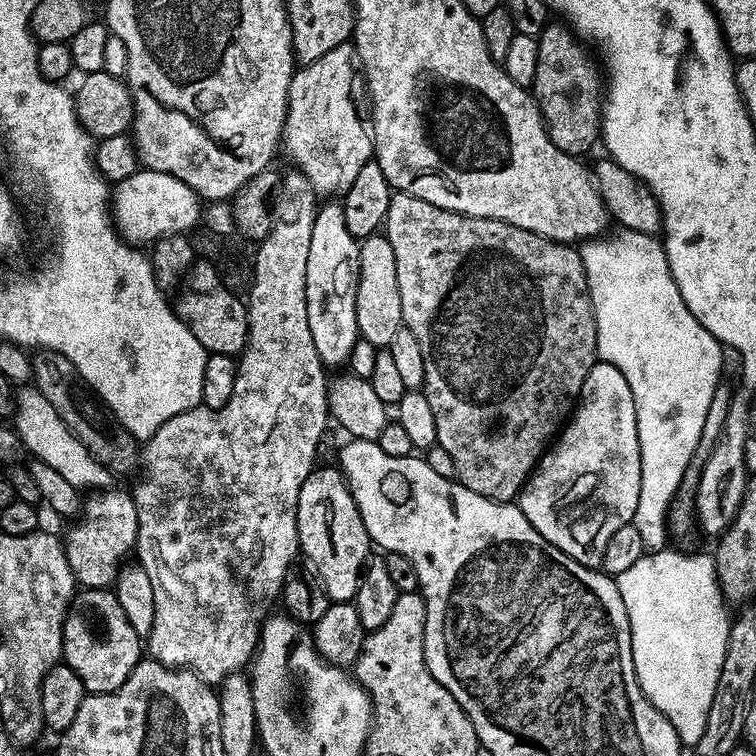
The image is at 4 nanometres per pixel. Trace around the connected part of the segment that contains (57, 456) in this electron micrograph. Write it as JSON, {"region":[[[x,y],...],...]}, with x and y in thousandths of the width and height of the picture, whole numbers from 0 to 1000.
{"region":[[[32,511],[22,517],[19,565],[30,591],[37,598],[40,595],[46,607],[61,611],[87,638],[93,638],[94,642],[107,648],[115,647],[114,643],[122,644],[122,648],[142,648],[149,644],[152,628],[130,612],[108,585],[103,585],[103,579],[87,563],[87,558],[77,553],[77,542],[71,542],[71,537],[61,532],[61,526],[48,512]]]}

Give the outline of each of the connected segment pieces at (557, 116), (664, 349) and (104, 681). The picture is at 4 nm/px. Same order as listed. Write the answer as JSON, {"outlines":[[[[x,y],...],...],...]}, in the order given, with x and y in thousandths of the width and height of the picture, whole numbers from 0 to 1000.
{"outlines":[[[[741,29],[726,30],[712,50],[712,93],[706,93],[701,122],[714,142],[728,188],[738,198],[767,209],[787,190],[790,194],[795,184],[794,155],[802,111],[790,75],[769,57],[755,36],[735,30]]],[[[821,300],[815,306],[817,307],[806,306],[792,315],[771,319],[766,324],[765,332],[775,357],[778,388],[788,411],[788,470],[795,478],[806,480],[808,484],[815,484],[827,496],[829,509],[833,511],[833,517],[839,526],[839,537],[843,545],[844,590],[847,591],[847,646],[844,671],[840,675],[837,693],[840,700],[844,701],[844,706],[849,710],[853,726],[862,731],[862,729],[873,729],[881,717],[884,718],[884,672],[890,657],[894,656],[896,648],[899,646],[899,639],[907,624],[907,616],[923,590],[923,579],[929,579],[929,562],[934,558],[934,542],[939,542],[939,526],[944,526],[944,516],[955,505],[952,491],[958,487],[958,470],[960,470],[960,466],[952,451],[946,450],[931,435],[929,426],[923,426],[923,421],[918,421],[918,415],[913,415],[907,399],[902,399],[902,389],[886,362],[886,352],[878,335],[877,321],[868,312],[847,310],[833,302]]],[[[112,778],[102,782],[101,787],[95,790],[90,815],[85,819],[85,865],[82,873],[83,877],[93,881],[93,886],[98,886],[98,892],[103,892],[103,897],[108,897],[108,907],[112,917],[120,918],[123,915],[149,915],[156,913],[156,907],[161,907],[161,902],[167,902],[167,897],[172,897],[177,881],[185,872],[188,872],[188,843],[180,837],[177,828],[172,828],[172,817],[167,817],[167,807],[161,807],[152,782],[140,778]]]]}

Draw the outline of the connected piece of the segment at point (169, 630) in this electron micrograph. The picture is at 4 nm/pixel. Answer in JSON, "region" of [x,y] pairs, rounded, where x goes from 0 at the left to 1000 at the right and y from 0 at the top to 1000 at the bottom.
{"region":[[[381,225],[372,231],[368,257],[362,262],[360,279],[360,303],[357,310],[343,319],[339,333],[339,366],[335,368],[333,388],[325,392],[328,410],[328,455],[315,476],[310,521],[304,532],[292,540],[261,537],[230,548],[225,558],[214,558],[197,582],[188,587],[188,623],[180,646],[173,647],[175,657],[183,675],[183,712],[177,726],[179,739],[198,765],[204,775],[204,828],[193,844],[193,862],[197,869],[214,876],[222,884],[241,884],[254,889],[263,899],[282,907],[290,907],[300,894],[316,890],[317,884],[332,874],[344,844],[341,820],[333,816],[328,806],[328,788],[317,779],[312,762],[319,762],[328,771],[328,783],[333,788],[361,788],[369,784],[376,766],[397,730],[394,712],[394,648],[399,638],[413,626],[418,608],[418,591],[429,577],[429,565],[437,561],[434,544],[435,499],[429,499],[429,480],[437,484],[459,480],[463,463],[476,447],[472,437],[472,364],[476,361],[476,328],[472,313],[458,304],[455,274],[442,265],[429,271],[418,283],[421,261],[415,246],[405,230]]]}

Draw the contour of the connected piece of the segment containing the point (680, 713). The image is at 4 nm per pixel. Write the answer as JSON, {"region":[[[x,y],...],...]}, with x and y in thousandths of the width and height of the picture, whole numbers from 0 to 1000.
{"region":[[[854,733],[849,738],[844,738],[844,743],[839,743],[839,749],[833,749],[833,754],[823,754],[823,759],[817,759],[812,766],[817,775],[817,786],[823,786],[823,802],[828,802],[828,812],[833,823],[839,886],[848,913],[852,914],[852,921],[857,927],[884,951],[886,960],[892,960],[901,981],[919,980],[923,974],[923,960],[930,959],[933,950],[939,944],[939,929],[944,929],[944,913],[950,913],[950,892],[955,892],[955,870],[960,870],[960,844],[966,824],[966,810],[962,810],[964,806],[960,803],[947,758],[946,734],[862,735],[862,733]]]}

